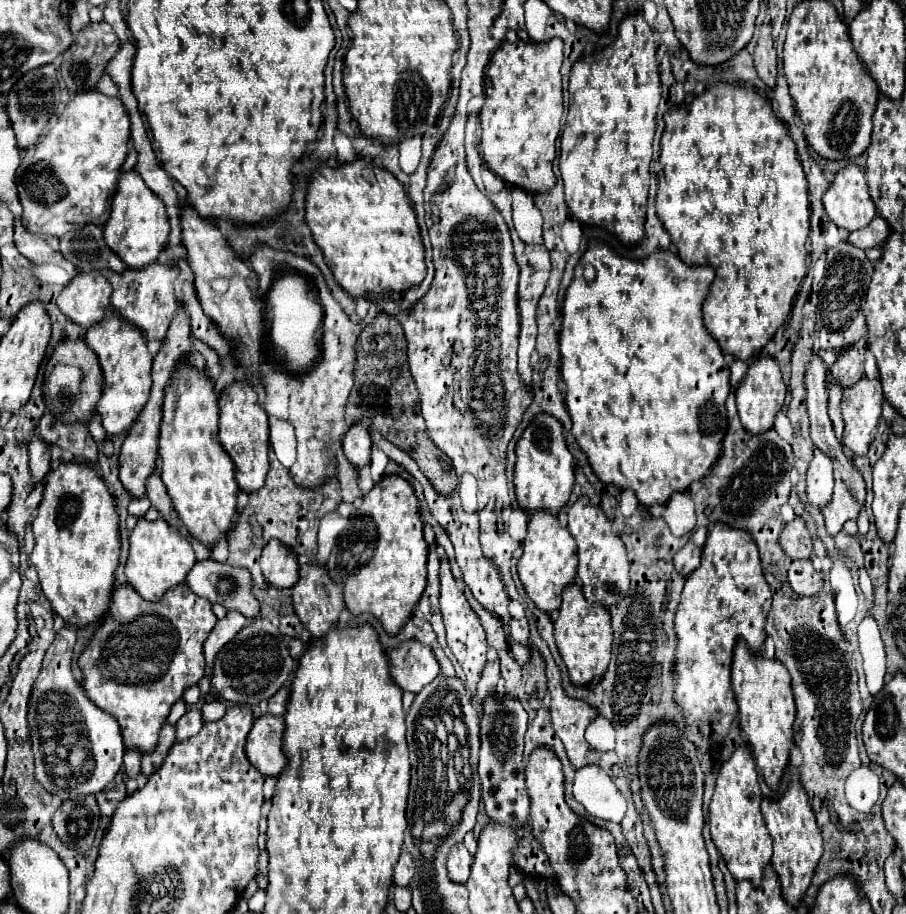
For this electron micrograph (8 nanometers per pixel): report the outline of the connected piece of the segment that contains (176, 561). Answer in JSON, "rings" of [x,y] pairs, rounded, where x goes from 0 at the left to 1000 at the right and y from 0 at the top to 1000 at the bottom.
{"rings":[[[159,567],[152,569],[150,578],[143,584],[143,604],[141,604],[137,626],[139,626],[141,639],[159,656],[166,656],[166,659],[177,656],[183,646],[203,637],[205,628],[212,624],[214,617],[216,617],[216,611],[210,593],[201,589],[194,578],[188,578],[179,567],[170,571],[163,571]]]}

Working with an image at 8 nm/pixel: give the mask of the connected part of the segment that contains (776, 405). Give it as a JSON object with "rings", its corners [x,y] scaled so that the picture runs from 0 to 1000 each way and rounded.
{"rings":[[[852,389],[834,392],[828,398],[821,416],[812,425],[812,446],[815,446],[815,455],[817,455],[819,466],[826,473],[845,473],[848,468],[852,468],[857,451],[865,442],[865,433],[868,433],[868,422],[863,418],[859,396]]]}

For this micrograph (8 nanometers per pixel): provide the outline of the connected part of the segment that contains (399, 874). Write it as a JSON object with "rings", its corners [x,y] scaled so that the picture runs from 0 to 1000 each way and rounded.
{"rings":[[[446,930],[446,932],[442,934],[439,945],[435,947],[435,967],[442,969],[442,972],[448,972],[455,958],[457,958],[457,943],[455,943],[453,934]]]}

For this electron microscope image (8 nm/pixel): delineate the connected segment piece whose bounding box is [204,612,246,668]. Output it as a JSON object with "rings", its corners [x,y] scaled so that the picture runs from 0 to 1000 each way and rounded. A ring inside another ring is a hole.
{"rings":[[[252,670],[245,678],[241,678],[241,683],[232,691],[230,700],[225,702],[225,720],[227,720],[230,731],[236,729],[241,713],[267,689],[269,683],[272,683],[272,678],[263,670]]]}

